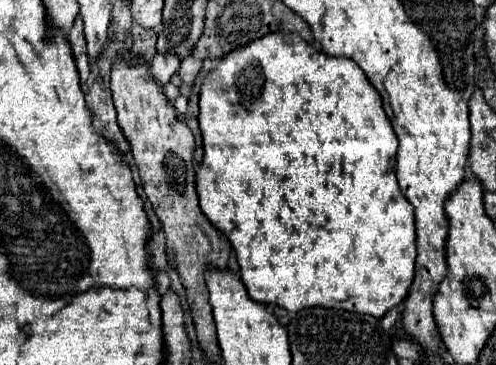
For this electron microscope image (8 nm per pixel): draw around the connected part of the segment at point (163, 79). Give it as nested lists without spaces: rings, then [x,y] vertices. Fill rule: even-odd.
[[[155,53],[155,57],[151,59],[151,75],[161,83],[169,83],[171,75],[177,73],[181,61],[175,53]]]

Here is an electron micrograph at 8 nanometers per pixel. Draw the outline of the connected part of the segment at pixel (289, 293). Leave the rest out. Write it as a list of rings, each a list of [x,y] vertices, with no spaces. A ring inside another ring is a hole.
[[[265,35],[239,51],[227,55],[219,65],[207,75],[201,87],[199,97],[199,127],[203,133],[205,155],[203,163],[197,171],[197,195],[201,211],[227,235],[231,241],[237,263],[241,267],[241,279],[247,287],[247,293],[257,303],[273,303],[287,311],[301,311],[307,307],[327,307],[327,309],[343,309],[357,311],[363,315],[373,315],[377,319],[385,317],[389,309],[399,305],[413,283],[415,277],[415,223],[413,223],[413,207],[401,193],[395,179],[395,151],[397,151],[397,135],[383,111],[379,93],[359,65],[351,63],[345,57],[331,57],[316,51],[305,43],[299,35]]]

